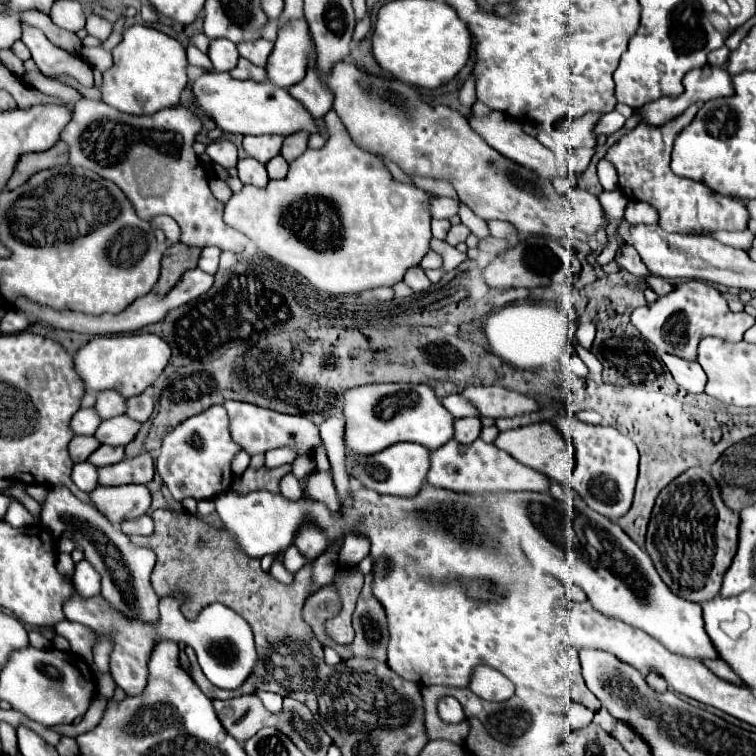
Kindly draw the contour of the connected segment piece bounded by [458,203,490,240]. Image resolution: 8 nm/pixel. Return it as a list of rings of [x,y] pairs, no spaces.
[[[460,203],[458,215],[461,222],[480,240],[490,236],[487,223],[476,216],[464,203]]]

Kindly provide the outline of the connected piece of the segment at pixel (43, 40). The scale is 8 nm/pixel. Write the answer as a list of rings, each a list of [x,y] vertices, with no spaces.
[[[21,23],[23,27],[23,37],[21,41],[29,47],[31,51],[31,57],[33,61],[37,63],[39,71],[45,75],[45,77],[59,77],[59,75],[71,75],[75,77],[81,85],[85,87],[93,87],[93,73],[91,73],[91,67],[77,59],[75,55],[55,47],[45,35],[41,29],[37,27],[31,27],[27,23]]]

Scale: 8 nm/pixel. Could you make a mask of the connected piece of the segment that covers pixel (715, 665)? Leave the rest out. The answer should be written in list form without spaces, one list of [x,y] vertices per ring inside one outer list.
[[[707,659],[704,663],[718,677],[736,684],[744,684],[741,678],[724,661]]]

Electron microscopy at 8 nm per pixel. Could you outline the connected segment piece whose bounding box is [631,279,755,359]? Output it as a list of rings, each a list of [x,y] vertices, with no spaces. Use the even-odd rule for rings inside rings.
[[[677,281],[675,289],[663,297],[659,297],[655,303],[643,305],[633,311],[631,323],[639,329],[639,333],[651,341],[659,351],[663,353],[675,353],[677,357],[695,359],[695,349],[703,337],[719,337],[725,341],[741,341],[743,333],[755,325],[755,317],[747,315],[745,311],[733,313],[727,307],[727,301],[723,295],[705,281]]]

